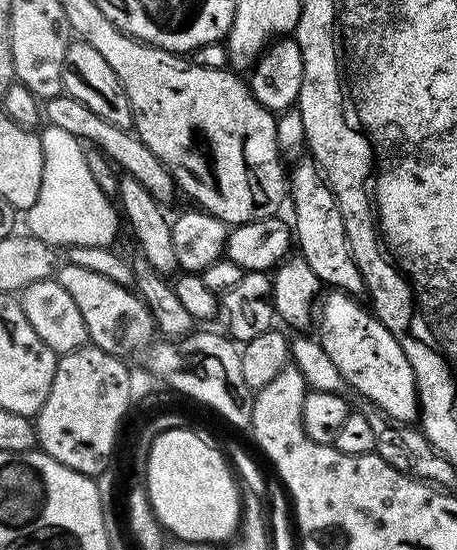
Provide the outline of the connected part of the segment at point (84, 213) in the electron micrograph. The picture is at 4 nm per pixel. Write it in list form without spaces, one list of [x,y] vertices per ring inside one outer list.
[[[48,125],[42,126],[39,134],[45,164],[35,205],[27,209],[28,234],[42,239],[54,249],[68,249],[75,245],[110,246],[117,235],[119,211],[114,200],[109,200],[104,189],[97,184],[97,179],[81,152],[82,144],[75,141],[71,135],[55,133],[54,128]]]

